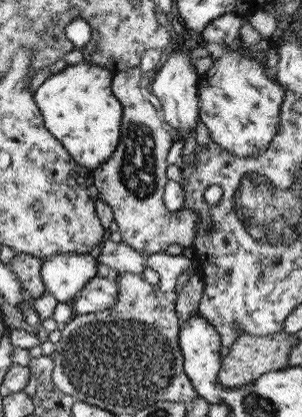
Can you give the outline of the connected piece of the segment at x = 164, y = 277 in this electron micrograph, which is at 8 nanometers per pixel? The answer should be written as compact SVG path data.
M165 253L145 254L144 261L146 267L152 268L160 280L157 288L162 292L174 291L174 282L180 276L180 273L187 272L194 274L198 269L192 266L190 259L184 255L168 255Z

